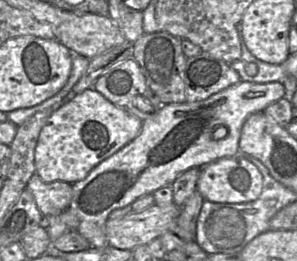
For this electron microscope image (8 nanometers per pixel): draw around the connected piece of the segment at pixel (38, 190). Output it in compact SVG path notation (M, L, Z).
M37 174L30 178L26 188L33 194L44 222L66 211L72 198L72 184L62 181L45 183Z

